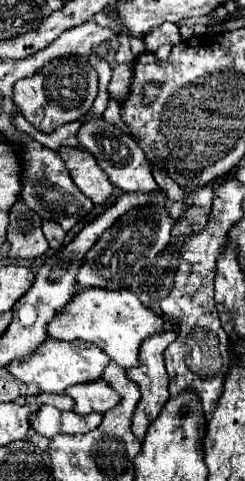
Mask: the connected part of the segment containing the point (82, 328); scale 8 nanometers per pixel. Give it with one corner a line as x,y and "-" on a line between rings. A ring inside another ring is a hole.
88,287
80,289
72,301
54,315
54,319
46,325
48,335
58,341
88,341
98,345
106,355
110,355
112,361
116,361
120,367
130,369
138,365
138,347
142,339
162,331
162,319
142,305
136,293
128,289
100,289
100,287

